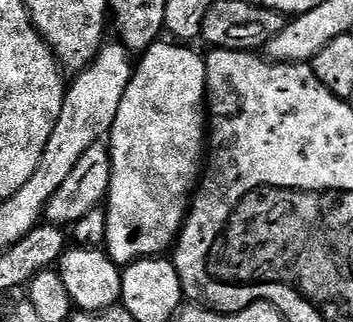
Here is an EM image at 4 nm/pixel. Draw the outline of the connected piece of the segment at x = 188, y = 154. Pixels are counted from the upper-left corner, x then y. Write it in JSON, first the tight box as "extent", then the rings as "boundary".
{"extent":[106,39,208,267],"boundary":[[[161,39],[139,61],[110,134],[112,182],[106,198],[106,252],[120,267],[173,248],[189,214],[189,199],[206,153],[208,76],[204,57],[187,44]]]}

